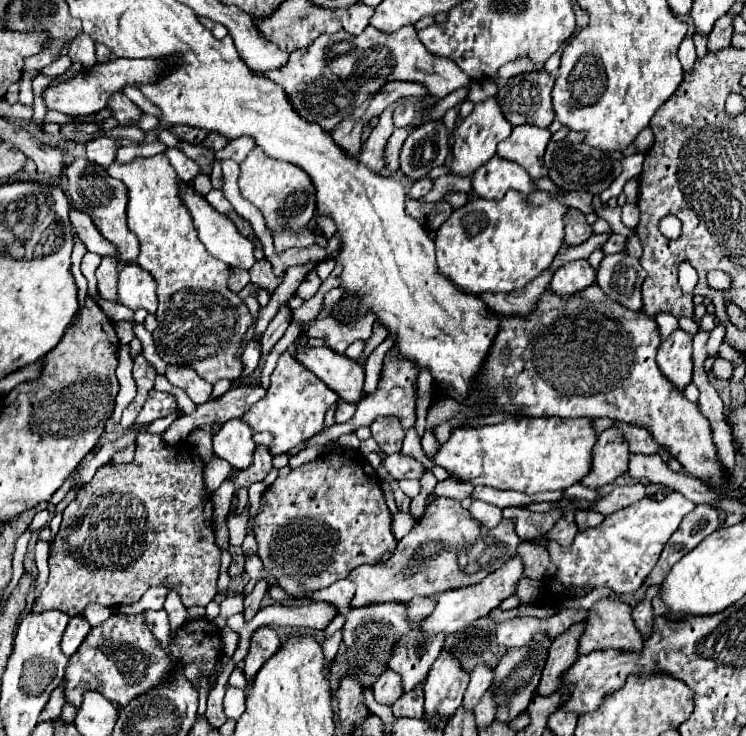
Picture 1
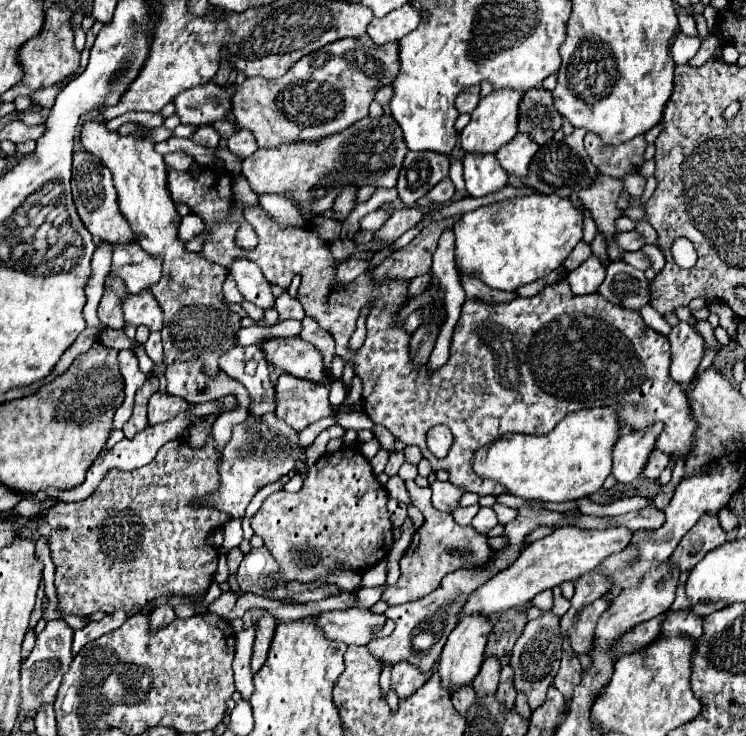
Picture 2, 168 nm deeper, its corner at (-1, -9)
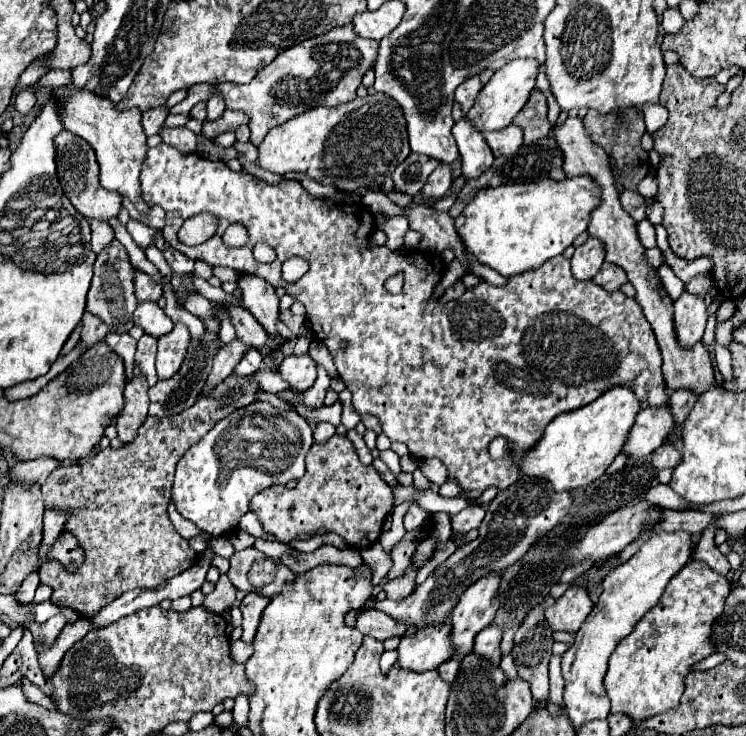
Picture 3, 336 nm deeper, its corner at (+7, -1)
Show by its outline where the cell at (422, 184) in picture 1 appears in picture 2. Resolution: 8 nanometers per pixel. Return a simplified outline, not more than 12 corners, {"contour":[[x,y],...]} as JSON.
{"contour":[[445,178],[427,198],[435,204],[447,204],[455,194],[455,186]]}

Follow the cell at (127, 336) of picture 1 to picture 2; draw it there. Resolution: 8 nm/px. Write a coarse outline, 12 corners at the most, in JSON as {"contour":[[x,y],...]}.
{"contour":[[151,292],[129,296],[125,322],[151,332],[163,328],[163,310]]}

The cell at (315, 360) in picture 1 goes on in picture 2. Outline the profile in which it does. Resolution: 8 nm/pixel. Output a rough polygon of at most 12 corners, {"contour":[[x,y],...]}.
{"contour":[[299,336],[261,342],[269,364],[311,382],[331,382],[321,352]]}

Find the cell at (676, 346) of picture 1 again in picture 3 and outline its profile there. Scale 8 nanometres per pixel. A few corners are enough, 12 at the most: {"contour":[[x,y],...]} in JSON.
{"contour":[[683,292],[675,302],[675,336],[689,350],[701,342],[707,306]]}

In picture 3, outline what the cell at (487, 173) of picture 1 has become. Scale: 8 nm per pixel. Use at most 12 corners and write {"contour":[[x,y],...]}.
{"contour":[[461,118],[453,126],[461,172],[475,180],[493,164],[483,134]]}

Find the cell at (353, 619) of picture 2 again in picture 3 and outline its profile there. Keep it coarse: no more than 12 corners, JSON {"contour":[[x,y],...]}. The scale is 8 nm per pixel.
{"contour":[[369,608],[357,614],[355,628],[365,636],[387,640],[393,620]]}

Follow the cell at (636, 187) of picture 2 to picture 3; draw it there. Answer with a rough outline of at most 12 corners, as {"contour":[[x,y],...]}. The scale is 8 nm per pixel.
{"contour":[[643,178],[637,192],[645,198],[655,196],[655,178]]}

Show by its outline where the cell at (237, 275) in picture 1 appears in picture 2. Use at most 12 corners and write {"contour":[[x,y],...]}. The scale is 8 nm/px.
{"contour":[[231,276],[223,284],[227,302],[243,302],[243,296]]}

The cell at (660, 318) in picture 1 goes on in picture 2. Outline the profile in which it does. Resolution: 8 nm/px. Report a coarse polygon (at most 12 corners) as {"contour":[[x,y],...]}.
{"contour":[[649,304],[639,310],[641,318],[667,336],[671,326]]}

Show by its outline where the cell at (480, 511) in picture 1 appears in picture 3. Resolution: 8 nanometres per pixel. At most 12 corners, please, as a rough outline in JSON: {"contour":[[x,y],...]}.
{"contour":[[467,506],[451,516],[453,530],[465,534],[479,528],[485,510]]}

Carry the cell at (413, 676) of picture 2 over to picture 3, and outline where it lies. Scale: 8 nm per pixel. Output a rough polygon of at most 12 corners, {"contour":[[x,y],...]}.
{"contour":[[449,624],[401,638],[397,666],[435,670],[449,660]]}

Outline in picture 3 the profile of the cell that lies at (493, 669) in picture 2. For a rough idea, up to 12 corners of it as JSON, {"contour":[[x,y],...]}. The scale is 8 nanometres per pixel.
{"contour":[[489,626],[477,634],[473,652],[493,666],[501,662],[501,630]]}

